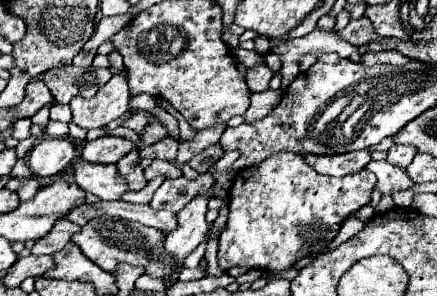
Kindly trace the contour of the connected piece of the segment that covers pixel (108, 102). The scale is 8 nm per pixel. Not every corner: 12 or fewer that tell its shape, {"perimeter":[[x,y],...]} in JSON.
{"perimeter":[[117,72],[93,98],[73,98],[73,122],[101,128],[129,104],[127,78]]}

